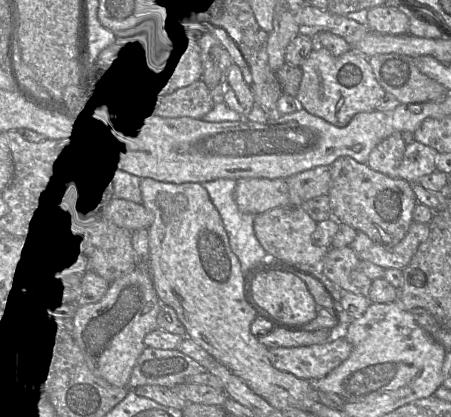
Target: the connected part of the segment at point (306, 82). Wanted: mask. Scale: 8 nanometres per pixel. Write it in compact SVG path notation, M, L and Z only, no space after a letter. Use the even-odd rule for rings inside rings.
M316 46L300 68L302 79L295 99L308 113L336 127L346 126L358 113L376 110L386 94L376 80L368 58L353 48L334 56L325 47Z

